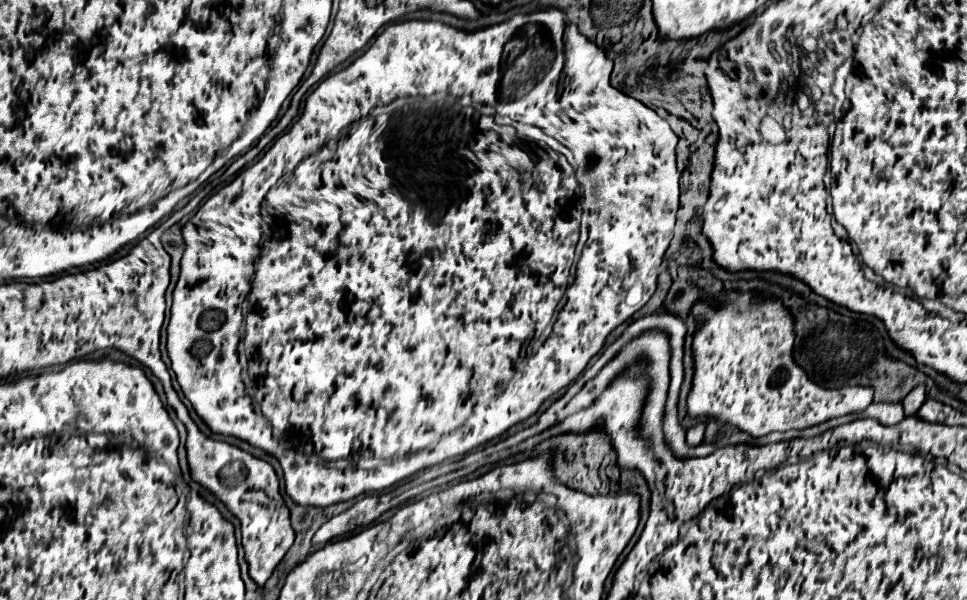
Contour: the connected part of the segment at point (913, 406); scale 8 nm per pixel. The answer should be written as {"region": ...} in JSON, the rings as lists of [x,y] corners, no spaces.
{"region":[[[916,386],[916,388],[904,398],[904,410],[906,410],[906,416],[918,412],[918,408],[922,406],[924,400],[926,400],[926,390],[924,390],[924,386]]]}

